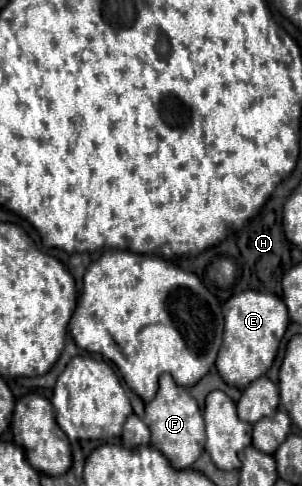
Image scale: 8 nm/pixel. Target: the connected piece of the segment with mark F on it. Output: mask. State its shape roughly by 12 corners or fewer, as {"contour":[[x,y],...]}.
{"contour":[[161,375],[145,405],[151,445],[177,469],[205,447],[205,423],[189,391]]}

